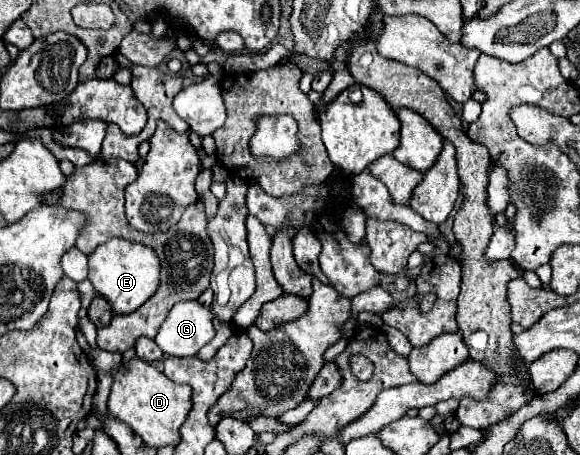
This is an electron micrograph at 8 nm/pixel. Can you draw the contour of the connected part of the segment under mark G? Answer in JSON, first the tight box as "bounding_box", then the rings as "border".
{"bounding_box":[155,301,215,357],"border":[[[179,301],[163,321],[155,343],[163,355],[189,357],[195,355],[215,335],[213,313],[197,301]]]}

